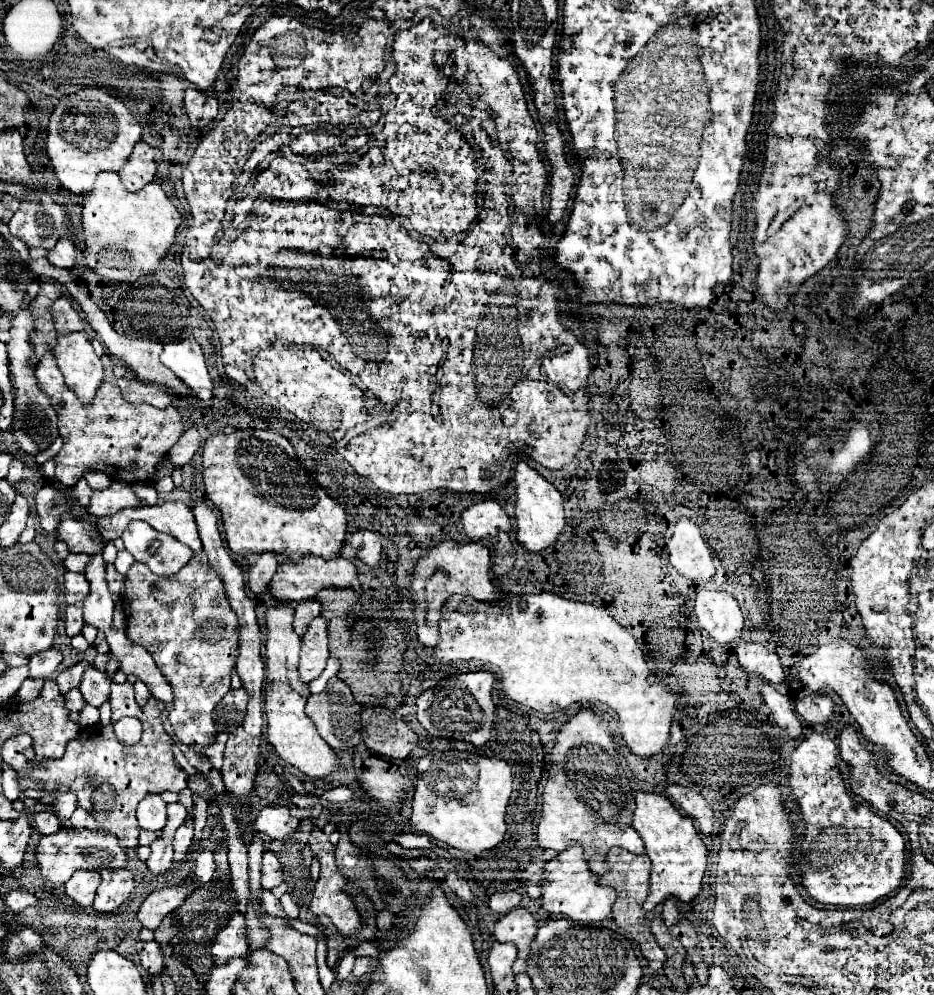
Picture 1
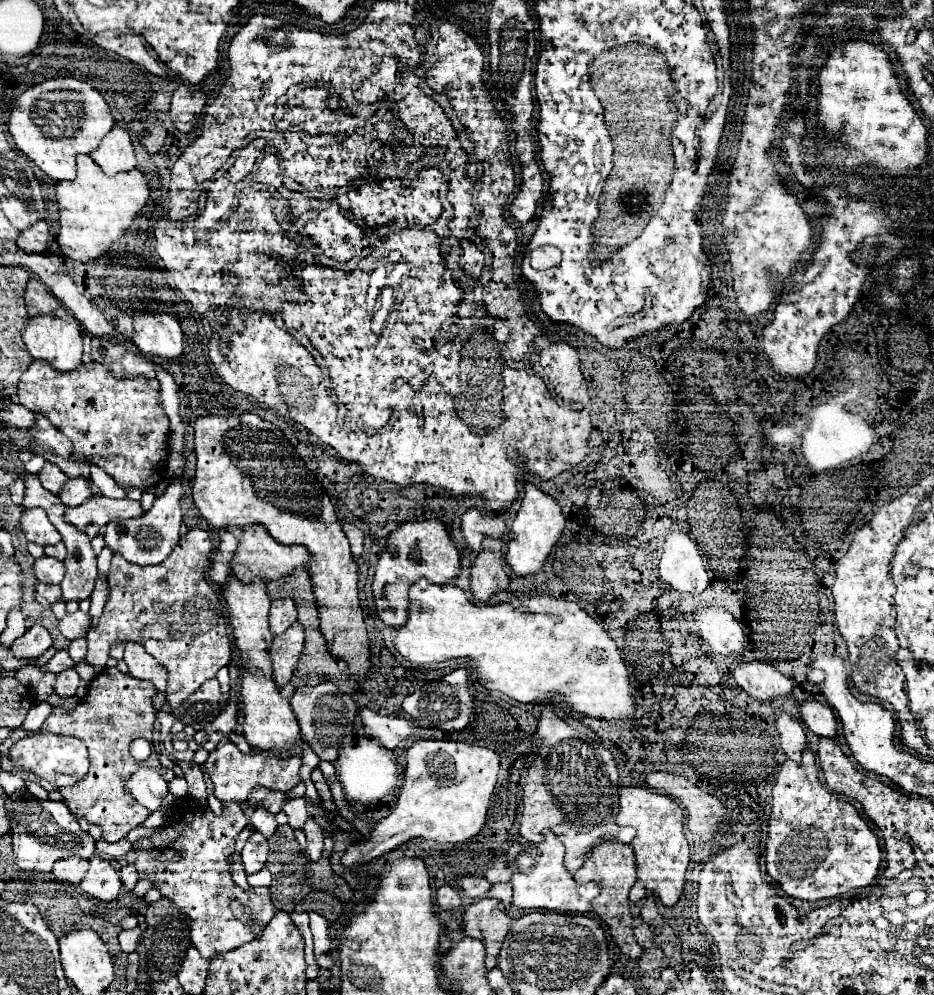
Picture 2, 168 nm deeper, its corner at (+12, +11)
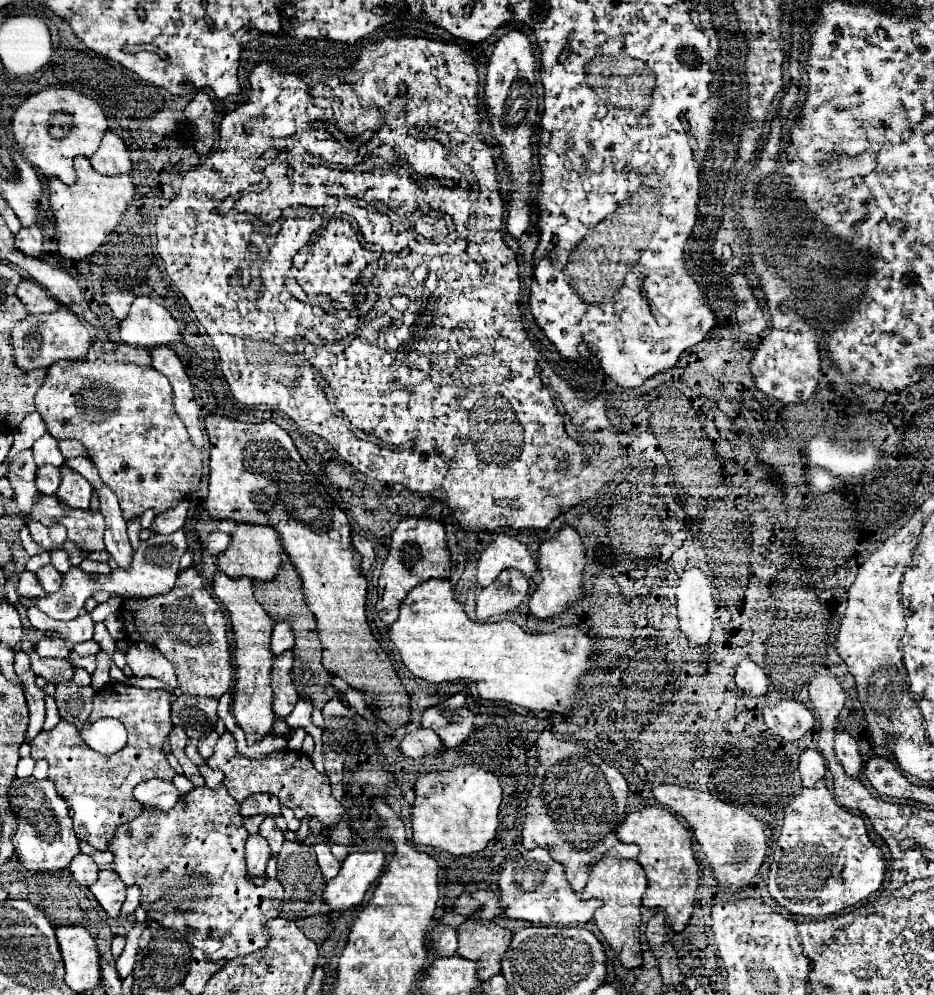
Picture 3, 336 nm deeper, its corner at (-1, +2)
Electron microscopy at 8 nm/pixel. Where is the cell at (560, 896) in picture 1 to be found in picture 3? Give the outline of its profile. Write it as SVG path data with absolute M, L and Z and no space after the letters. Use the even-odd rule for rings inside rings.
M525 851L517 855L513 861L509 861L505 865L505 873L501 873L501 879L497 881L497 887L499 887L501 911L505 917L543 923L543 925L551 923L559 927L583 925L591 921L593 911L603 904L597 899L579 899L565 879L563 865L553 861L549 853L539 855L539 851Z

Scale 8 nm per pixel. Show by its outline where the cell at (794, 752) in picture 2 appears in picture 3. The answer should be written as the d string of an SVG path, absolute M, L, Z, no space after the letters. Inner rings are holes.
M807 749L803 751L801 759L799 759L799 771L801 771L801 779L805 787L813 787L817 781L821 781L827 773L827 765L825 759L821 757L821 753Z

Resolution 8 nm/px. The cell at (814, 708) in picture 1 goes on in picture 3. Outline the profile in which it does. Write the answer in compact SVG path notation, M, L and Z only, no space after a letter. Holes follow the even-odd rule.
M837 733L835 737L835 755L843 765L849 777L859 777L863 771L863 757L857 749L857 741L849 733Z

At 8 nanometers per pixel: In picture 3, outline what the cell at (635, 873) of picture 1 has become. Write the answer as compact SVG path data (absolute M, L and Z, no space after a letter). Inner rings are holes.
M605 857L605 859L599 859L593 865L593 869L589 873L589 881L579 895L581 899L603 901L601 909L595 911L593 921L599 927L605 941L611 945L611 949L617 953L621 965L627 967L627 969L635 969L635 967L641 965L639 925L641 925L641 899L643 899L645 889L647 889L645 871L641 869L641 865L637 861Z

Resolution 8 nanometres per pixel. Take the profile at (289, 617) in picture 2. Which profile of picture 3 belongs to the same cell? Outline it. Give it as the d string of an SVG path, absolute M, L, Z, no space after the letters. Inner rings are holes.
M279 621L273 627L271 635L271 653L281 655L283 651L289 651L293 647L293 631L289 629L287 621Z

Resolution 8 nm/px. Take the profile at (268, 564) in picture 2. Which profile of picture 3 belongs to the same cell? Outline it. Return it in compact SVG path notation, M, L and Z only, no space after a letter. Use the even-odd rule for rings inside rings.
M239 523L237 529L231 533L231 543L229 547L217 555L217 565L219 569L237 579L237 577L249 577L249 579L261 579L267 581L277 575L281 561L287 559L279 535L265 525L249 525L249 523Z

